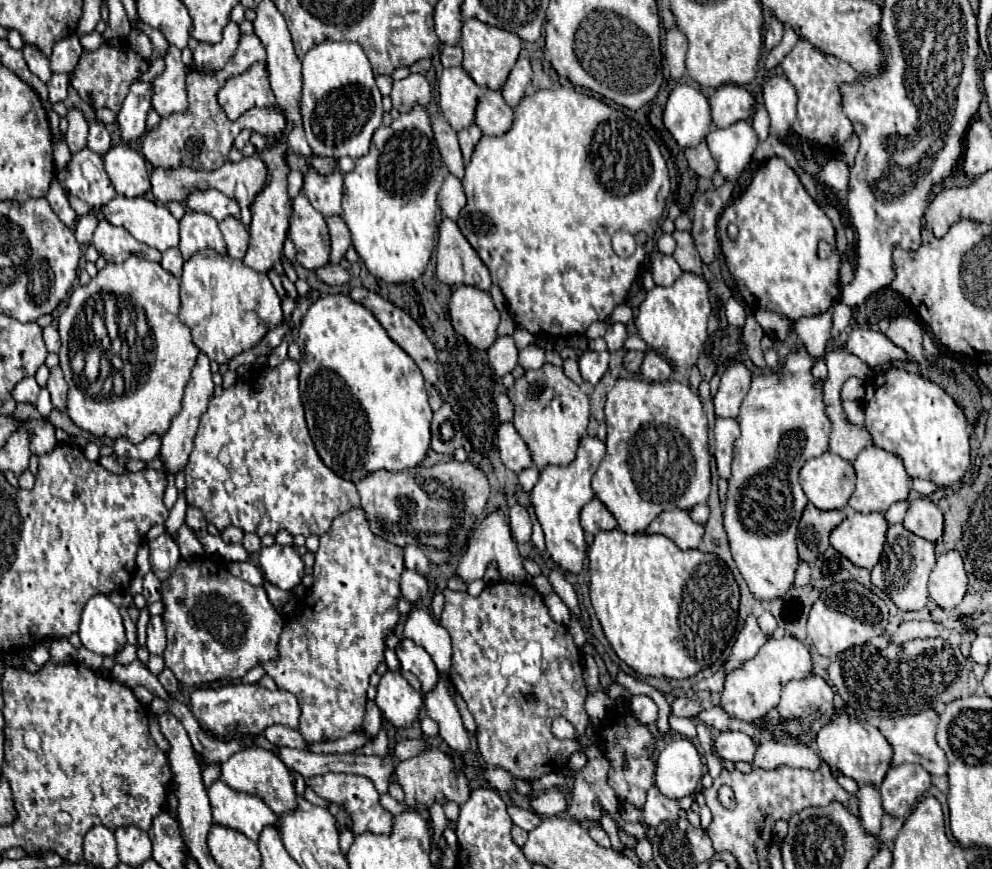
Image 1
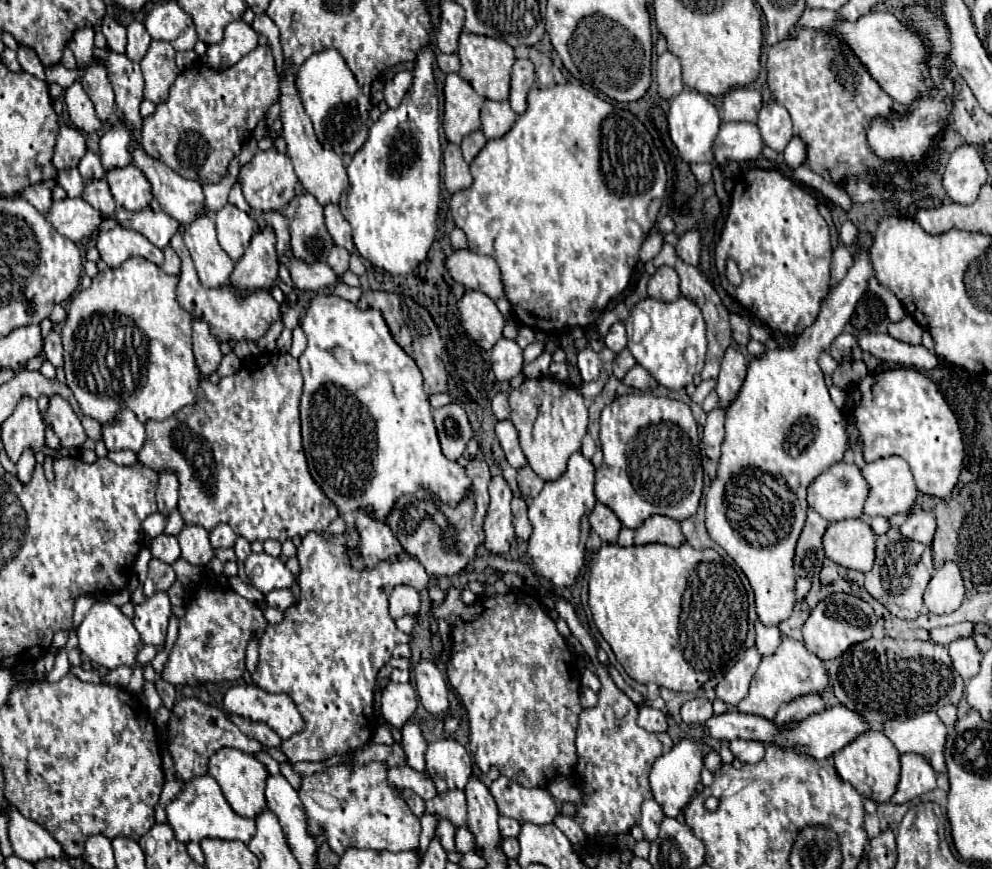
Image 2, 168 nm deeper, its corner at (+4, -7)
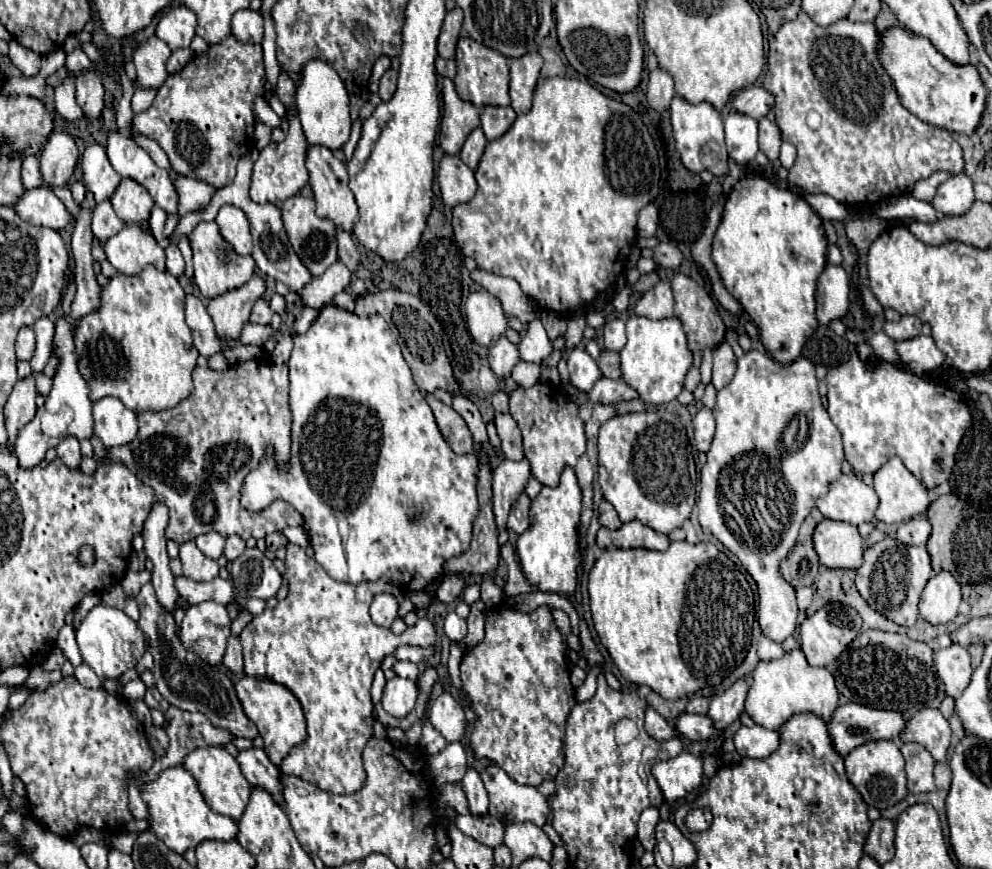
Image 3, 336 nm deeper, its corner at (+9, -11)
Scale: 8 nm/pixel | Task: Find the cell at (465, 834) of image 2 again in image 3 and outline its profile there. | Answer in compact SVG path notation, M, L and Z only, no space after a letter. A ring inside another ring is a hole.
M459 815L455 819L455 825L471 839L475 839L481 845L487 847L497 847L503 843L505 837L505 825L491 815L483 815L483 817L473 817L469 815Z

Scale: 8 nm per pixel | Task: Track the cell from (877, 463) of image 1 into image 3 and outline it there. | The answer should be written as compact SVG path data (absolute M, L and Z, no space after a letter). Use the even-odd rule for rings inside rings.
M891 457L873 475L873 489L879 495L875 519L883 523L911 519L913 515L925 513L931 503L929 491L905 469L899 457Z

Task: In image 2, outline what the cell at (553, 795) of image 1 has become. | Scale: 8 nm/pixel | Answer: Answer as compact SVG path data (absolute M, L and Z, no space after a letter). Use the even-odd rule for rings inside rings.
M500 775L490 785L490 793L498 805L498 811L516 821L530 821L536 825L552 823L558 815L554 797L542 787L522 787L520 783Z

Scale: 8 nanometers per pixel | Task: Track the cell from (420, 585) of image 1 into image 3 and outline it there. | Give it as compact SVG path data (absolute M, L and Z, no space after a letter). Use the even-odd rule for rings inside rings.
M383 593L383 595L377 595L371 603L371 619L381 625L381 627L391 627L391 623L399 617L399 601L389 595L389 593Z

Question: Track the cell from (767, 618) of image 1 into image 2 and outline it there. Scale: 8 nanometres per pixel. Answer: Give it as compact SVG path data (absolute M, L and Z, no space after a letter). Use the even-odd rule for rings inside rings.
M760 621L756 623L756 647L760 655L774 655L780 645L780 629L764 627Z

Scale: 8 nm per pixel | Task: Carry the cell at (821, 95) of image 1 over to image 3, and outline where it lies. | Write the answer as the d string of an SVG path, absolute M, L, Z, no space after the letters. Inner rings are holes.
M803 11L795 21L783 23L769 41L763 87L775 97L773 111L783 141L797 147L797 161L789 169L787 179L805 193L825 193L843 205L873 205L885 197L909 193L919 179L927 179L937 171L963 171L961 147L951 133L921 121L899 103L895 87L877 59L877 43L879 33L873 23L851 23L849 19L839 19L829 27L821 27ZM811 111L821 117L817 129L807 123L807 115Z

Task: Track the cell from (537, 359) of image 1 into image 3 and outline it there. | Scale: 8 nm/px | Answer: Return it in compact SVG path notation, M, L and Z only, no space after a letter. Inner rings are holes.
M533 319L527 325L527 333L519 343L521 359L527 361L527 363L537 363L539 365L551 351L553 351L553 345L551 345L541 321Z

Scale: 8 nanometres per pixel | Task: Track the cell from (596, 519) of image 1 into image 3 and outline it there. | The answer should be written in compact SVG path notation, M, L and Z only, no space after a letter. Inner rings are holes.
M601 501L601 507L599 507L599 523L601 523L601 527L607 527L607 529L621 527L621 521L617 517L617 511L613 509L613 505L609 501Z

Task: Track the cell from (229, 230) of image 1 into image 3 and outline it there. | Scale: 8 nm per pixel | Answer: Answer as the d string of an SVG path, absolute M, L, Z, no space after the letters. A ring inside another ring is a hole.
M223 205L215 219L221 237L237 251L237 255L251 255L251 233L245 213L235 205Z

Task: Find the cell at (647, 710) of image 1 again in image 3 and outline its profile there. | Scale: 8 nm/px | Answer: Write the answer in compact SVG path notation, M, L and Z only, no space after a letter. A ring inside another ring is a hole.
M651 707L645 713L645 731L649 737L653 737L657 741L667 741L675 735L675 729Z

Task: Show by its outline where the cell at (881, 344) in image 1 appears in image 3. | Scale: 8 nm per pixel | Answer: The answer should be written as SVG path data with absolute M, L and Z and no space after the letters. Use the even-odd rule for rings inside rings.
M919 335L917 339L895 343L895 353L899 355L899 361L915 375L929 373L945 361L945 355L935 347L933 339L923 335Z

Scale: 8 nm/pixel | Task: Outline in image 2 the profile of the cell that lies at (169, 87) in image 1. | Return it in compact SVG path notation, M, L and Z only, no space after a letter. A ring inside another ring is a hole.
M152 41L148 47L148 53L140 61L142 75L144 75L144 97L162 103L166 99L166 91L174 83L174 79L180 75L180 69L174 63L176 51L166 41Z

